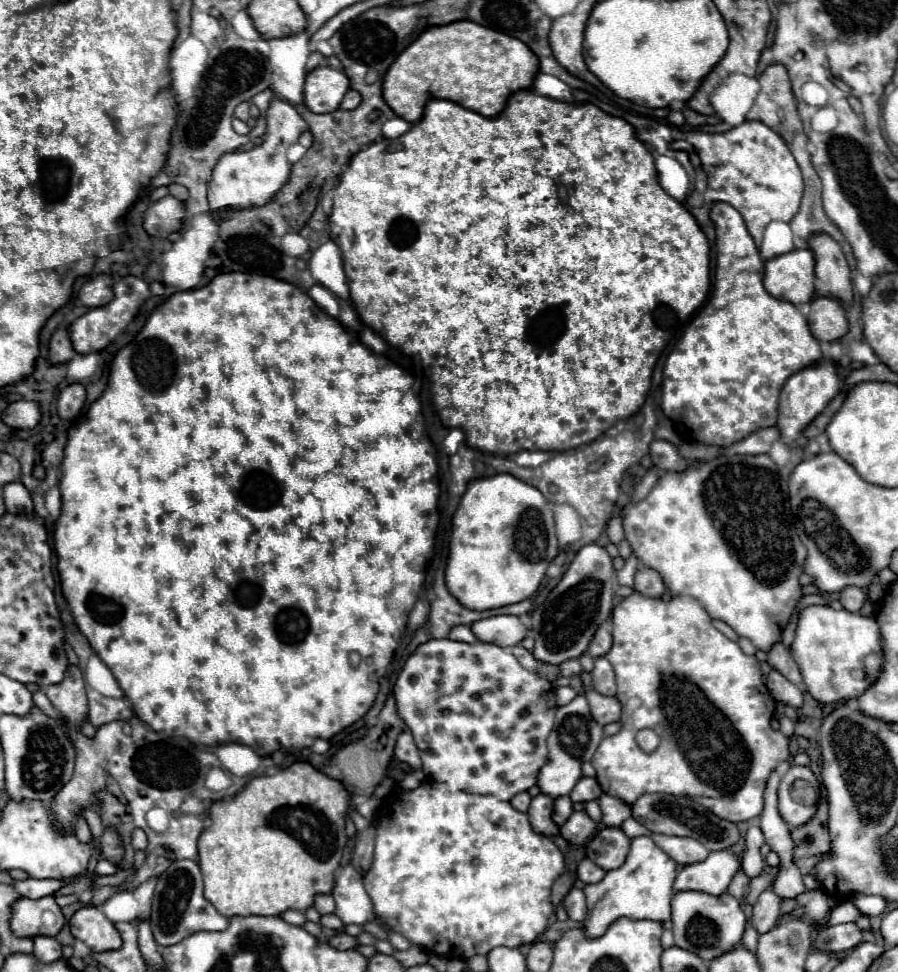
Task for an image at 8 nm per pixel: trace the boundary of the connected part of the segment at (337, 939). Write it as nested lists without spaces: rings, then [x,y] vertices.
[[[339,932],[339,934],[335,934],[335,936],[329,938],[329,944],[333,948],[337,948],[337,950],[351,950],[351,948],[357,946],[357,940],[353,936],[345,934],[345,932]]]

